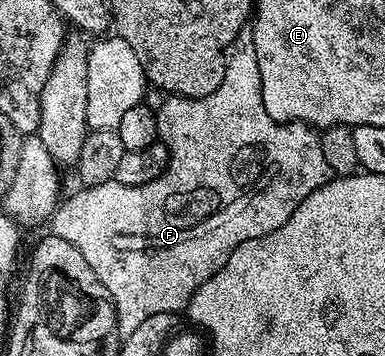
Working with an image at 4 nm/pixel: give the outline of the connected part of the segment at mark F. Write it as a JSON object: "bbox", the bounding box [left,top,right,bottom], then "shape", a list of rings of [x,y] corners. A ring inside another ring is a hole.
{"bbox":[51,29,324,337],"shape":[[[246,29],[237,35],[237,42],[225,65],[225,76],[219,89],[215,89],[215,93],[198,99],[189,99],[186,95],[169,95],[166,100],[162,107],[156,108],[157,137],[169,151],[169,164],[162,175],[147,185],[123,185],[110,181],[94,187],[85,187],[80,189],[81,191],[75,192],[69,200],[66,198],[51,216],[52,234],[63,237],[63,241],[71,241],[71,245],[75,245],[75,249],[79,249],[79,253],[83,253],[87,265],[91,265],[91,269],[95,269],[95,277],[99,277],[99,281],[103,281],[117,310],[117,334],[121,337],[132,333],[139,325],[139,321],[147,321],[147,317],[152,317],[155,313],[177,313],[180,312],[180,307],[181,310],[188,308],[189,298],[193,296],[195,289],[199,289],[199,285],[203,285],[203,281],[207,281],[212,275],[219,273],[219,269],[223,269],[223,265],[227,265],[227,257],[231,257],[231,253],[235,253],[235,249],[239,245],[243,245],[243,241],[251,241],[251,237],[263,237],[267,233],[279,229],[279,225],[283,225],[287,221],[287,217],[291,217],[291,213],[295,213],[295,209],[299,209],[299,205],[308,195],[315,193],[315,189],[324,185],[324,181],[317,177],[311,177],[311,181],[295,177],[291,183],[265,183],[265,163],[257,161],[257,139],[255,139],[255,115],[261,113],[265,106],[261,100],[259,61],[255,55],[252,30]],[[128,263],[129,275],[121,275]]]}

